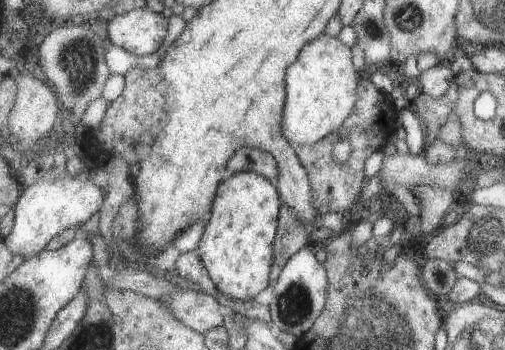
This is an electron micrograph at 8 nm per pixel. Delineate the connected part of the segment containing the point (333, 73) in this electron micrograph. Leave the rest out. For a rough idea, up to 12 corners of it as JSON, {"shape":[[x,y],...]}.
{"shape":[[322,33],[288,70],[283,135],[313,145],[355,112],[352,48]]}

